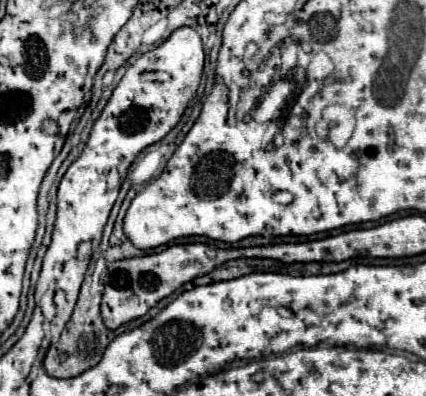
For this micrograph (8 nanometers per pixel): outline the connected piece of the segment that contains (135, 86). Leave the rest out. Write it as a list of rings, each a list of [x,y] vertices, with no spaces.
[[[189,26],[175,30],[163,44],[139,56],[137,62],[127,68],[101,116],[95,120],[85,150],[65,172],[57,192],[53,240],[45,252],[41,276],[35,286],[35,290],[47,290],[51,284],[55,286],[53,300],[57,312],[51,324],[59,326],[51,326],[51,342],[60,338],[63,326],[75,308],[93,248],[101,240],[103,226],[117,200],[119,186],[125,180],[131,162],[143,148],[167,136],[167,132],[181,120],[183,112],[195,98],[203,74],[203,58],[201,38]]]

